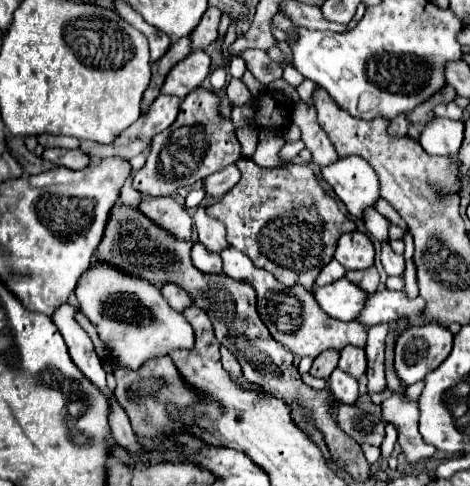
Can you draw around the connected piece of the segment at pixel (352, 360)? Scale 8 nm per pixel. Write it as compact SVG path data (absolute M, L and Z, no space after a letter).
M346 346L340 352L338 368L342 368L346 374L350 374L354 378L364 376L364 372L366 372L366 354L364 354L364 350L358 348L358 346Z

